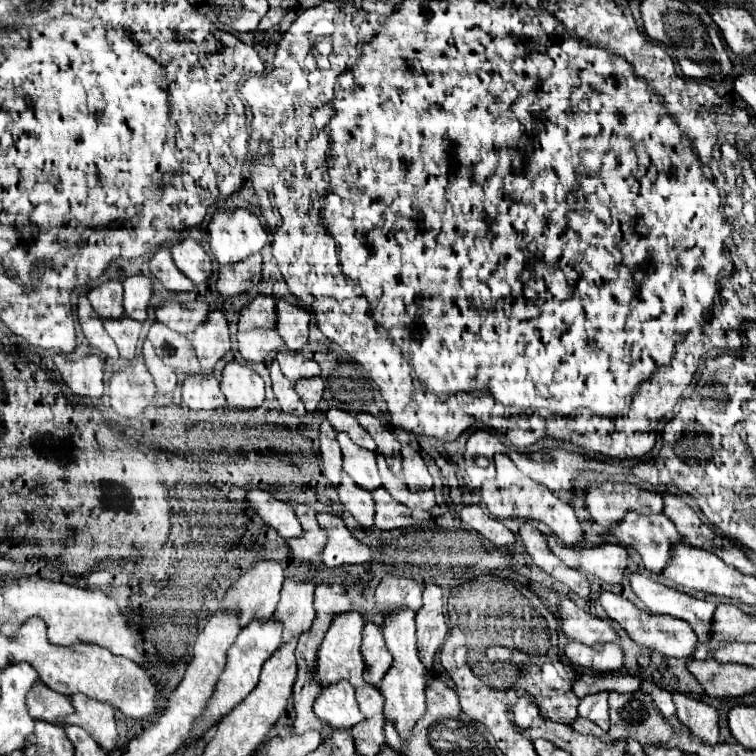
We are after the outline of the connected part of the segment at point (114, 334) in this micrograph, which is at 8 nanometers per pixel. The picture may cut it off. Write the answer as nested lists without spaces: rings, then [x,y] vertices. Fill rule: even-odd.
[[[124,317],[122,321],[104,321],[104,329],[114,339],[120,357],[134,359],[142,325],[138,325],[138,321],[130,321],[128,317]]]

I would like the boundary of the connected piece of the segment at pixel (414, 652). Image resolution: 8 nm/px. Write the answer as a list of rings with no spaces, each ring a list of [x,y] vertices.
[[[400,609],[398,613],[390,613],[384,617],[382,633],[386,637],[386,647],[394,657],[392,667],[384,675],[384,687],[382,695],[386,699],[384,715],[394,721],[398,733],[406,739],[408,733],[412,731],[414,723],[424,715],[426,711],[426,701],[424,701],[424,685],[426,685],[426,669],[418,659],[418,649],[416,649],[416,627],[414,627],[414,613],[408,609]]]

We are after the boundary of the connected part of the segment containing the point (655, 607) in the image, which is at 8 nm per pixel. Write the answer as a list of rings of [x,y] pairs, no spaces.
[[[638,573],[630,575],[630,585],[648,611],[684,619],[696,631],[700,643],[708,641],[712,617],[716,611],[716,605],[712,601],[698,599],[684,591],[664,587],[656,583],[654,579],[646,575],[638,575]]]

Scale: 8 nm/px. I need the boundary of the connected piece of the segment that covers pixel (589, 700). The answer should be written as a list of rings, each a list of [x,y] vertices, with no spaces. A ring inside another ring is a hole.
[[[596,693],[580,699],[578,715],[596,723],[602,731],[608,731],[610,719],[608,719],[608,693]]]

